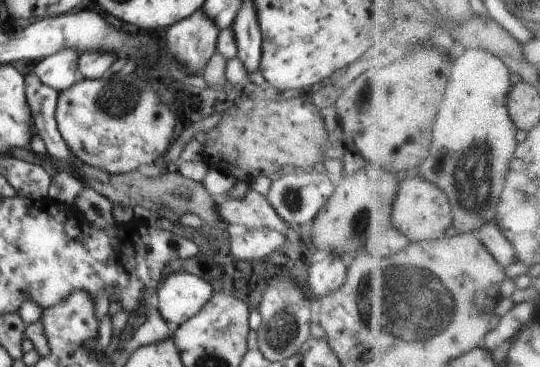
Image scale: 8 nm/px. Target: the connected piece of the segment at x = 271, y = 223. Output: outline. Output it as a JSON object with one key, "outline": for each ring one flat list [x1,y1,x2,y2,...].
{"outline":[[249,188,241,199,231,199,228,195,217,199,219,215,228,224,243,224,249,230,273,230,285,233,291,225,273,209,265,196]]}

